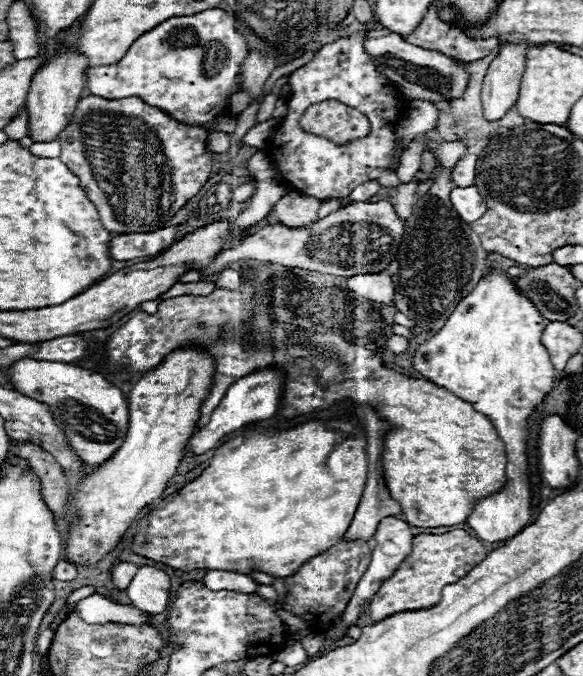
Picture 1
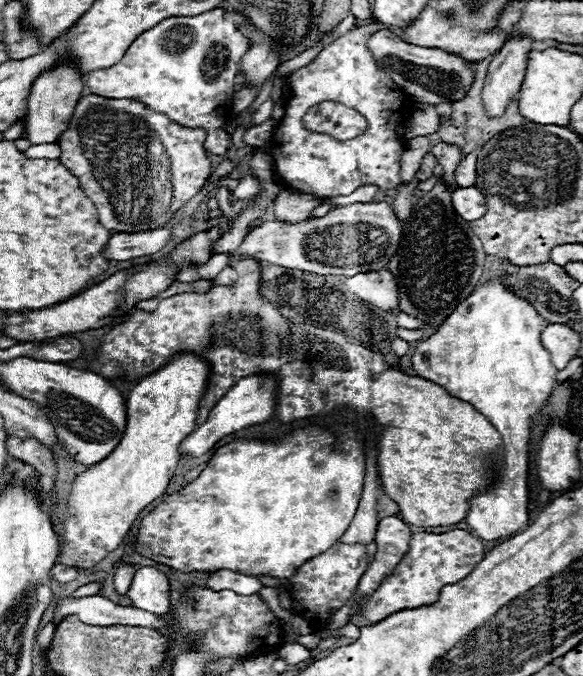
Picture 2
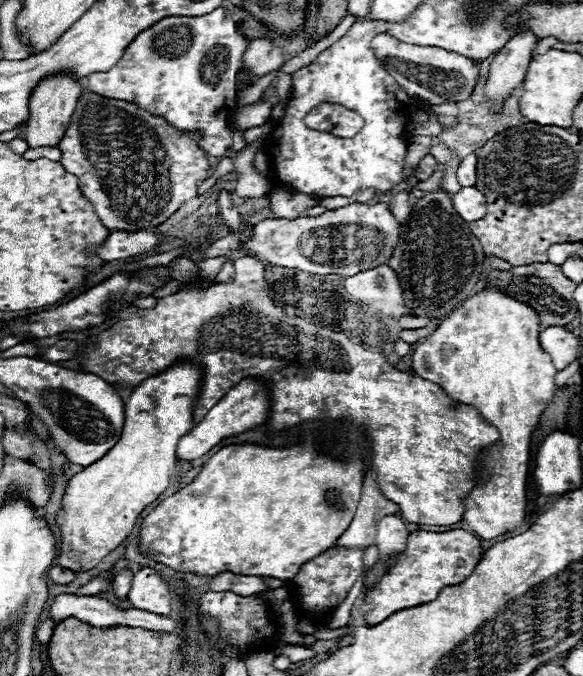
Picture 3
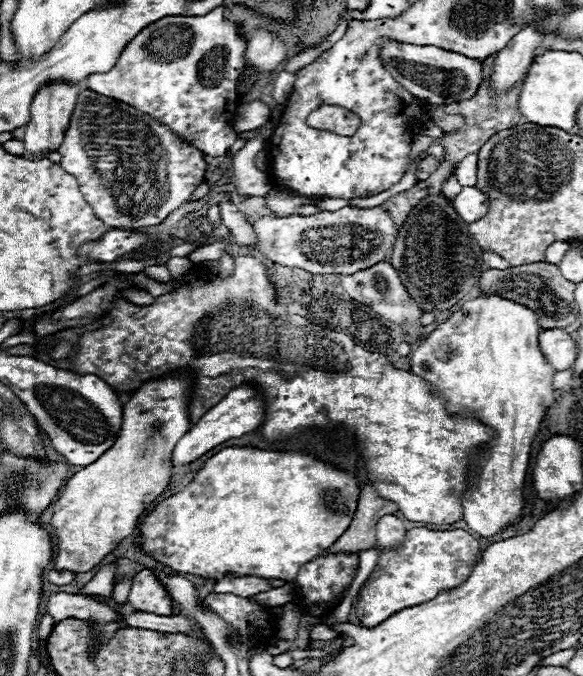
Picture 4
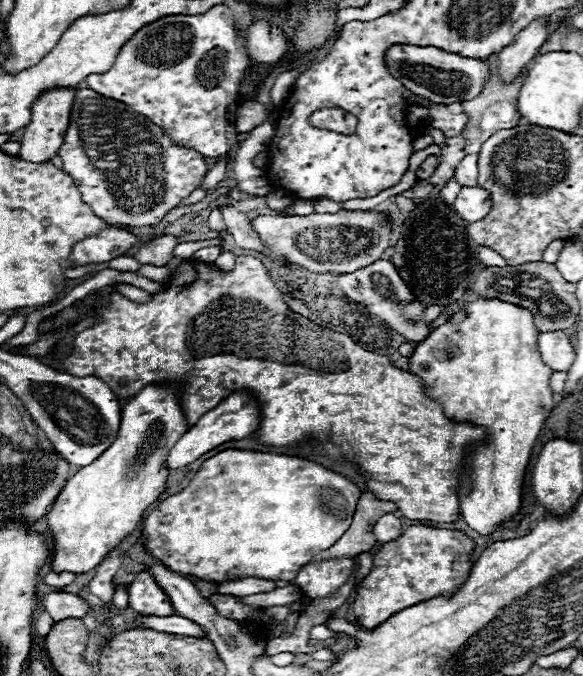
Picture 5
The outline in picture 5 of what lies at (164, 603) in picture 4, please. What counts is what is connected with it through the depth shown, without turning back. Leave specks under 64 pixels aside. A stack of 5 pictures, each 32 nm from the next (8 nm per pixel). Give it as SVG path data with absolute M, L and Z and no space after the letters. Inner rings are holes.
M140 572L128 588L130 608L142 616L172 616L174 608L170 596L156 584L148 572Z

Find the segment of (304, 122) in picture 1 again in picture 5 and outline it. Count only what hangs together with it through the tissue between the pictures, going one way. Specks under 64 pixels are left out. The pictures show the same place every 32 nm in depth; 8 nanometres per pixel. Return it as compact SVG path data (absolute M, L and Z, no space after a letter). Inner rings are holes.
M322 108L310 116L310 124L338 134L354 134L358 126L358 118L342 108Z

